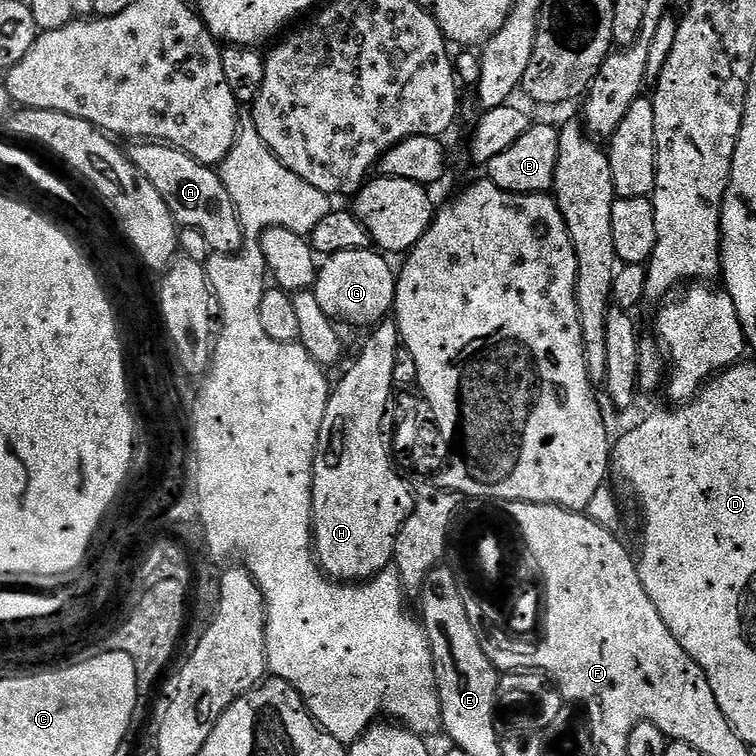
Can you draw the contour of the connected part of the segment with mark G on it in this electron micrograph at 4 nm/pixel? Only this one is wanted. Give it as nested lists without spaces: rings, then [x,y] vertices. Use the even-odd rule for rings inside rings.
[[[376,250],[343,252],[327,257],[328,264],[319,269],[316,277],[315,294],[322,310],[333,322],[345,320],[348,324],[368,324],[375,326],[393,311],[396,303],[397,273]]]

